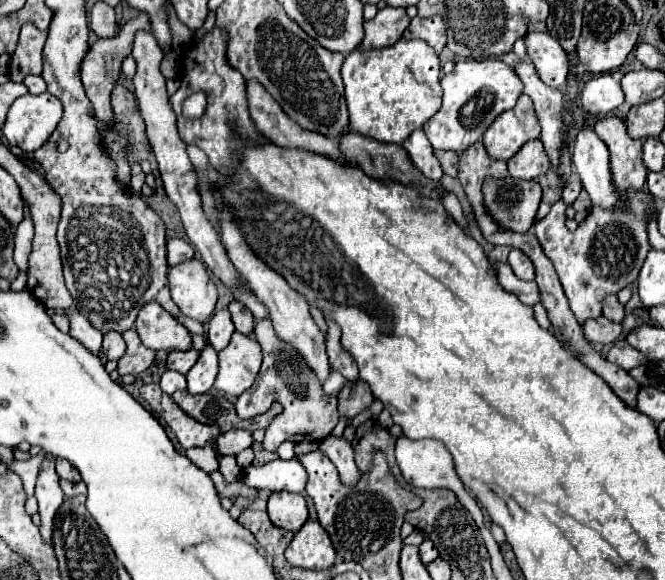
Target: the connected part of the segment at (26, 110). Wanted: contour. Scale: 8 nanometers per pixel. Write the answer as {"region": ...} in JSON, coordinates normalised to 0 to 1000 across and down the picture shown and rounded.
{"region":[[[75,159],[39,162],[12,190],[6,214],[6,238],[15,252],[27,252],[33,262],[54,262],[87,217],[93,203],[93,176]]]}

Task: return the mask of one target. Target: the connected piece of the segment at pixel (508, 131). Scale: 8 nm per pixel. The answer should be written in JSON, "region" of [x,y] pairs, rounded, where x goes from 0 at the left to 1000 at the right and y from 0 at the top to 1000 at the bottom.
{"region":[[[791,162],[770,190],[755,193],[728,231],[728,255],[743,276],[767,276],[794,241],[812,238],[812,210]]]}

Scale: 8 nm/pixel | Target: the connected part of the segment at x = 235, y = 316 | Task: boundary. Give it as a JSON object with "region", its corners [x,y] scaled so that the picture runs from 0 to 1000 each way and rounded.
{"region":[[[349,517],[343,534],[349,541],[349,555],[352,555],[355,569],[361,576],[379,576],[379,569],[382,569],[382,545],[379,545],[379,538],[358,517]]]}

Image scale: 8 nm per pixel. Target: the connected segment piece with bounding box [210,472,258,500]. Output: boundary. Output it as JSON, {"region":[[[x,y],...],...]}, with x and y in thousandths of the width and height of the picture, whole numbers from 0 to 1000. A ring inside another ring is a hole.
{"region":[[[319,814],[316,817],[316,824],[319,824],[319,831],[322,831],[322,838],[325,838],[325,845],[328,845],[328,852],[334,852],[334,855],[340,855],[340,859],[358,859],[358,855],[367,855],[367,859],[382,859],[385,852],[388,852],[388,845],[385,841],[373,841],[367,831],[340,831],[337,828],[337,821],[331,817],[331,814]]]}

